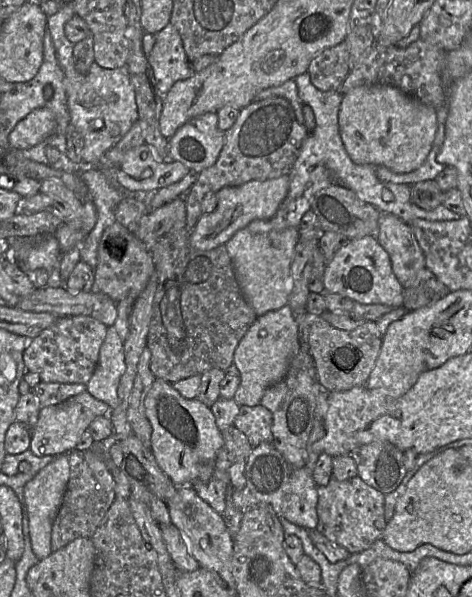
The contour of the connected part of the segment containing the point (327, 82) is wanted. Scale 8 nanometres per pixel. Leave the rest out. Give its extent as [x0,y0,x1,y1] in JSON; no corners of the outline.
[307,44,350,91]

